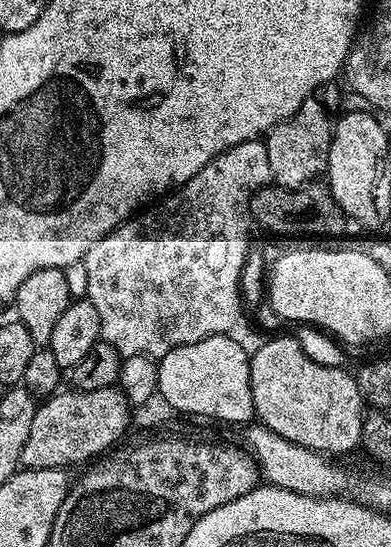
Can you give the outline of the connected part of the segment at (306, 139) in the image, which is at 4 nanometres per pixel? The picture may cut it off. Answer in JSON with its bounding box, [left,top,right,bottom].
[264,96,334,189]

